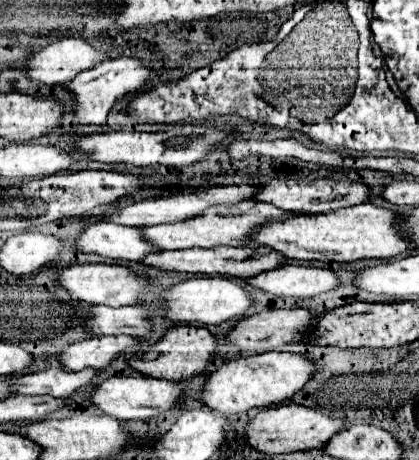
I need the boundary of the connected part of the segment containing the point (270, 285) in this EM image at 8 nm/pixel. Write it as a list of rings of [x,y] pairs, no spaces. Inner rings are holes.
[[[279,265],[271,271],[259,273],[255,277],[245,279],[255,289],[269,293],[273,299],[301,299],[315,297],[339,285],[335,271],[331,269],[315,269],[315,267],[297,267],[297,265]]]

